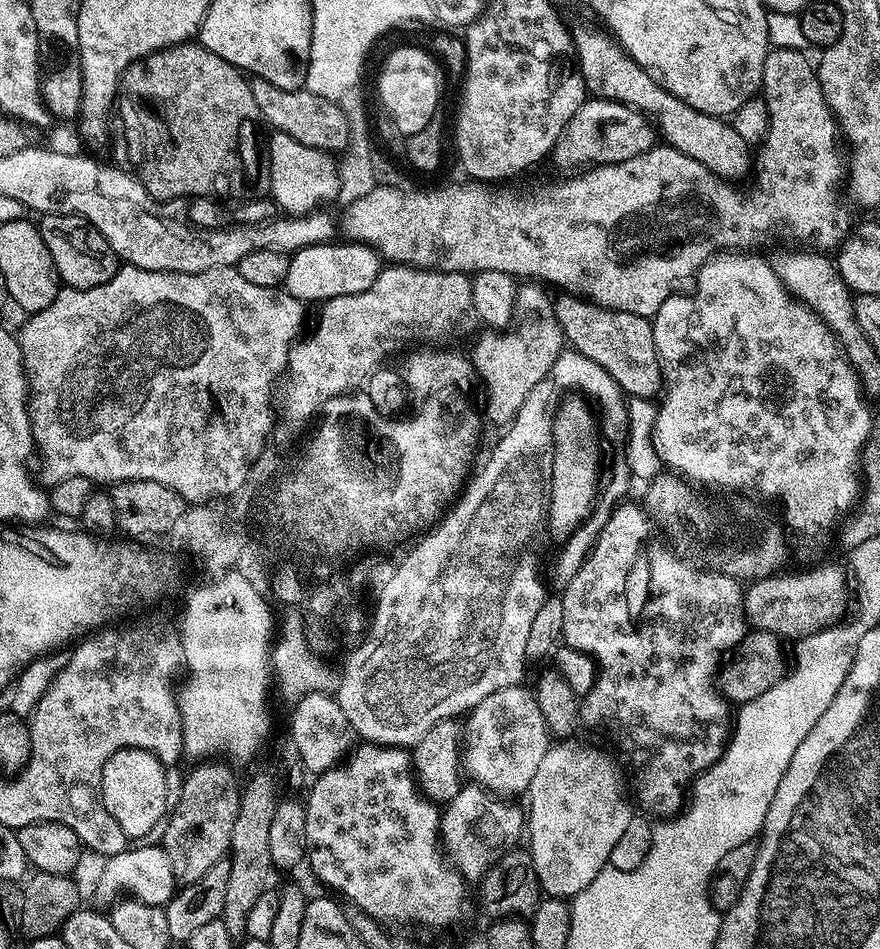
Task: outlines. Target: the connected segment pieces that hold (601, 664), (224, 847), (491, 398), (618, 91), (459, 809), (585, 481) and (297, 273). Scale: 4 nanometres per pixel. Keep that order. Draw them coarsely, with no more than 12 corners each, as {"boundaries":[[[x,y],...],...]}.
{"boundaries":[[[621,502],[563,589],[585,728],[681,811],[723,754],[744,588]],[[212,758],[183,777],[162,841],[192,884],[228,856],[241,781]],[[536,282],[516,289],[516,336],[470,352],[482,412],[511,424],[545,383],[563,330]],[[573,27],[595,99],[648,117],[667,147],[724,180],[753,167],[727,119],[658,86],[607,31]],[[475,782],[442,812],[467,881],[525,835],[525,809]],[[580,396],[552,421],[548,522],[571,531],[598,494],[596,420]],[[363,242],[291,253],[283,287],[323,302],[370,290],[380,253]]]}

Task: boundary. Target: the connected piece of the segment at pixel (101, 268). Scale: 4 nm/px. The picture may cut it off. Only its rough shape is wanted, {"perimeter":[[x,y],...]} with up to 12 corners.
{"perimeter":[[41,215],[56,275],[69,288],[114,278],[114,250],[80,216]]}

